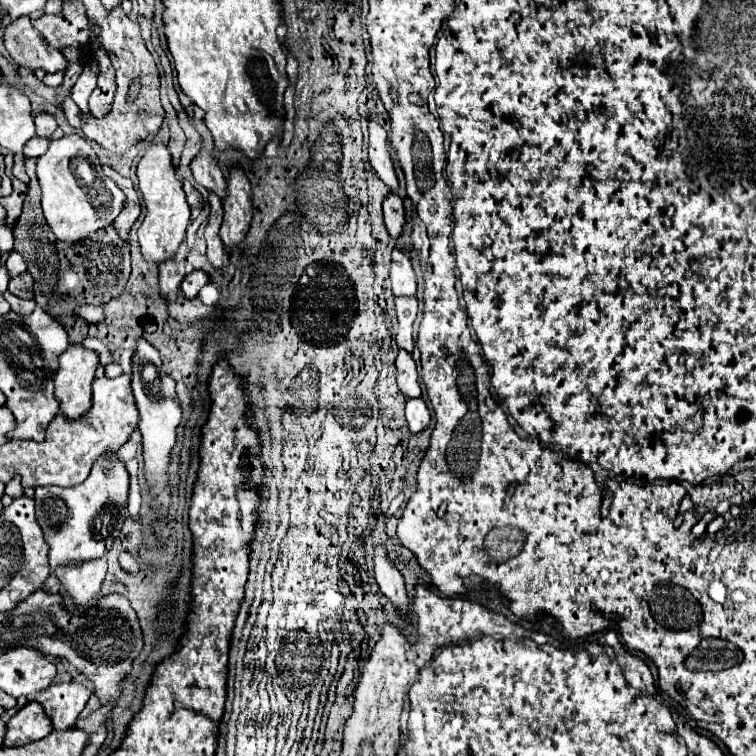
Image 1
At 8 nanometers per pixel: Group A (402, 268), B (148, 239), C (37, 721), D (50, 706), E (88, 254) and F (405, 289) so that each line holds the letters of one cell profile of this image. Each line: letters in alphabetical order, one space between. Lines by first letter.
A F
B
C
D
E

